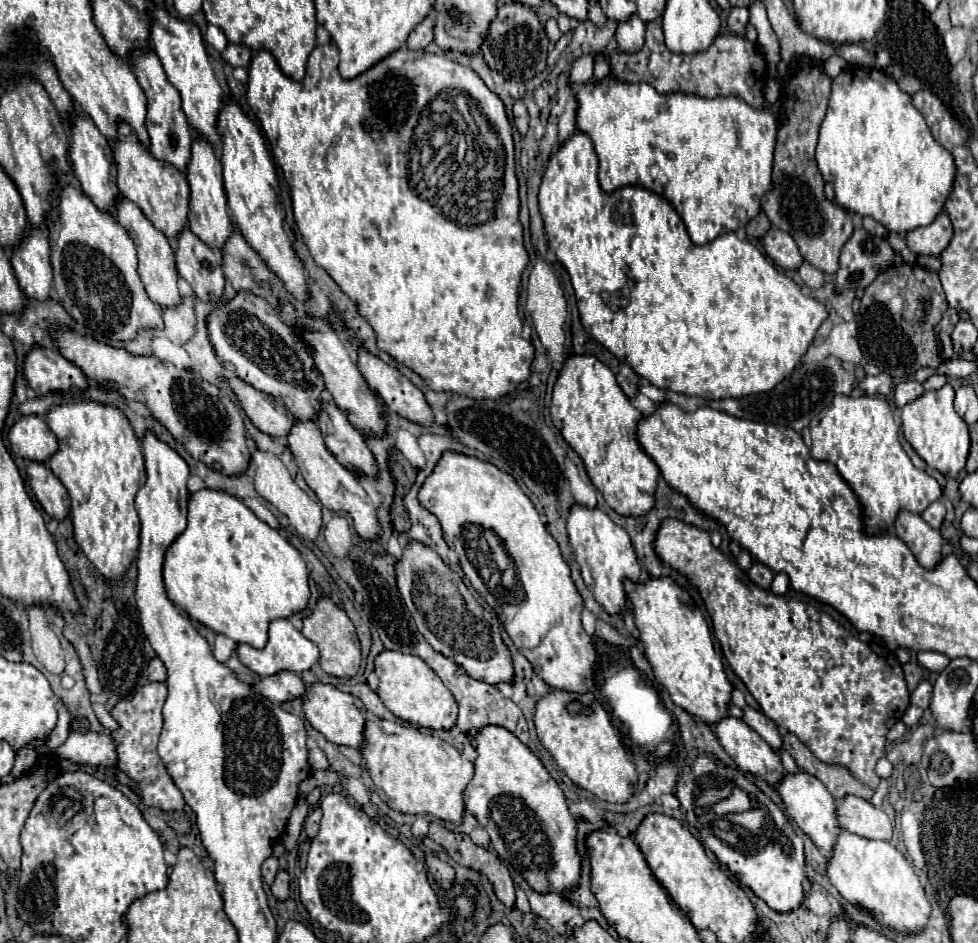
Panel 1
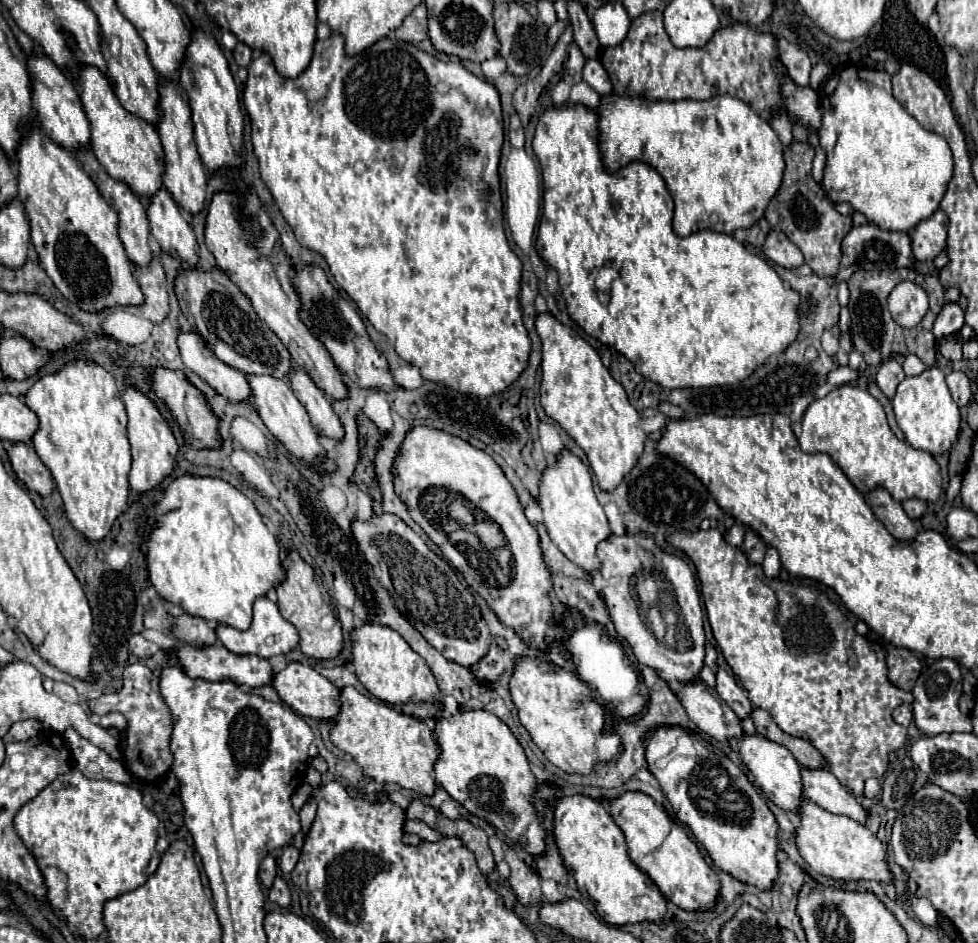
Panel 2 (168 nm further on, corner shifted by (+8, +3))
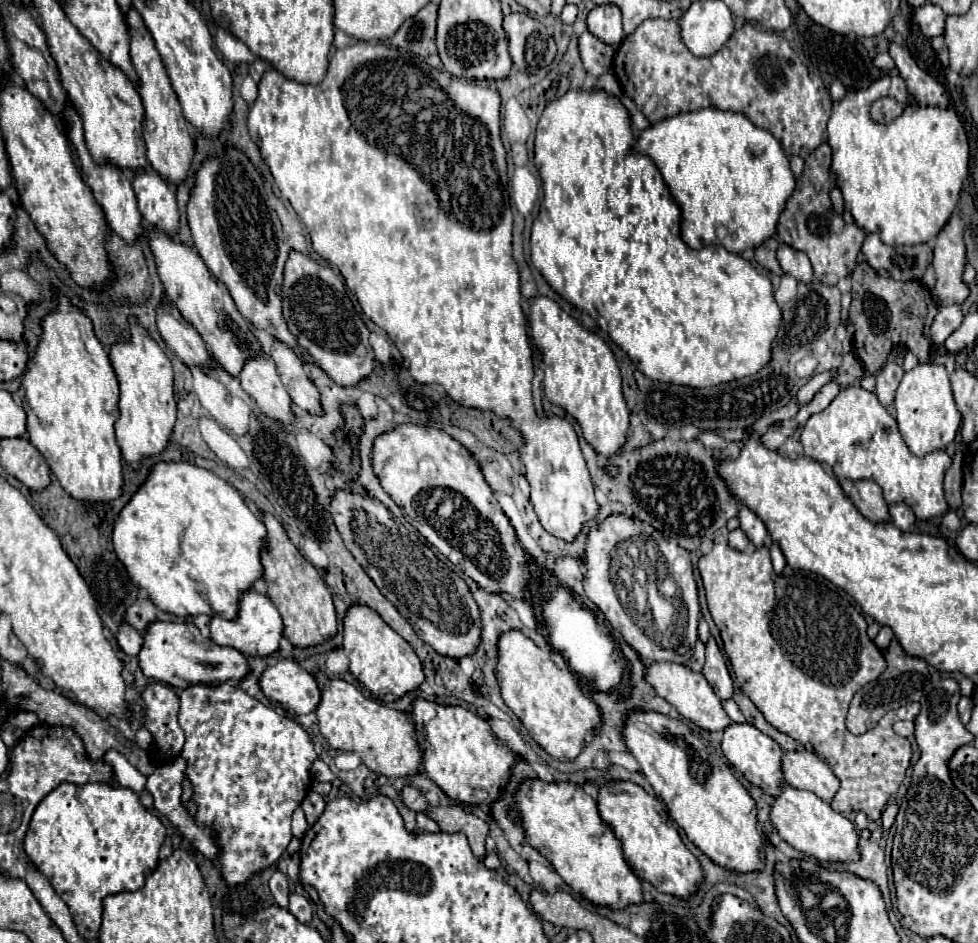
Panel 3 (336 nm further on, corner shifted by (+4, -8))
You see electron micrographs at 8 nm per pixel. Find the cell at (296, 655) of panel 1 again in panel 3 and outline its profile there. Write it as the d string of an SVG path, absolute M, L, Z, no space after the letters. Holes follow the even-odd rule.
M249 590L241 596L241 608L239 608L237 620L223 620L223 618L215 616L215 618L211 618L209 630L211 630L211 640L219 646L229 646L229 648L235 648L249 656L267 658L273 652L277 652L281 646L283 620L267 596L263 596L255 590Z

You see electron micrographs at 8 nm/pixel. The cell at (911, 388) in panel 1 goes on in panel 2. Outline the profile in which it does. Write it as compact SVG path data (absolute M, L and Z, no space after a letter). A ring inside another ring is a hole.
M895 359L885 361L885 363L879 367L877 377L875 377L875 381L877 381L879 389L883 391L883 395L885 395L887 399L893 399L895 389L897 389L897 385L899 385L903 379L905 379L903 367L901 367Z

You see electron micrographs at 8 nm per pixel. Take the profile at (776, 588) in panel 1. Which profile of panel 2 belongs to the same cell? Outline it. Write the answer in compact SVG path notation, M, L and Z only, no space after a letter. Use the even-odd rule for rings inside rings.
M769 547L767 553L765 553L765 561L763 561L763 571L767 577L777 577L781 569L781 563L779 563L779 553L775 547Z

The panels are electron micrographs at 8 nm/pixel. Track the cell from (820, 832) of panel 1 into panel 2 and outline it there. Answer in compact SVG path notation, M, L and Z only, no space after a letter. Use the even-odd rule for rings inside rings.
M743 733L737 739L737 749L741 755L741 761L747 765L747 769L753 773L755 783L761 787L761 791L781 809L785 811L797 811L801 805L801 765L795 761L795 757L785 749L783 745L777 745L775 741L769 741L767 737L755 733Z

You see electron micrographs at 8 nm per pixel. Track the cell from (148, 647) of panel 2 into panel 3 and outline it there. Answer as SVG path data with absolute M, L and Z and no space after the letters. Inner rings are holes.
M121 624L119 626L119 634L117 634L117 642L121 646L121 650L127 656L137 656L143 648L143 636L129 624Z

